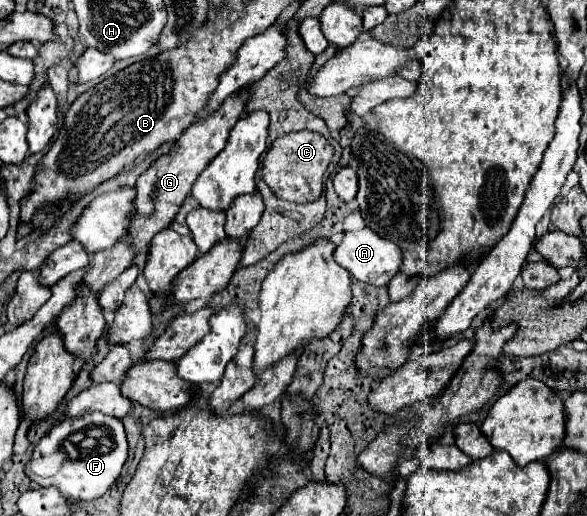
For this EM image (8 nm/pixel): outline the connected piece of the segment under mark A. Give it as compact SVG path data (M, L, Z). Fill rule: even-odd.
M362 228L358 232L346 232L344 240L338 244L334 252L334 258L340 266L344 266L352 274L352 278L372 284L372 286L386 286L398 274L400 264L402 264L400 248L392 244L392 240L378 236L370 228Z

